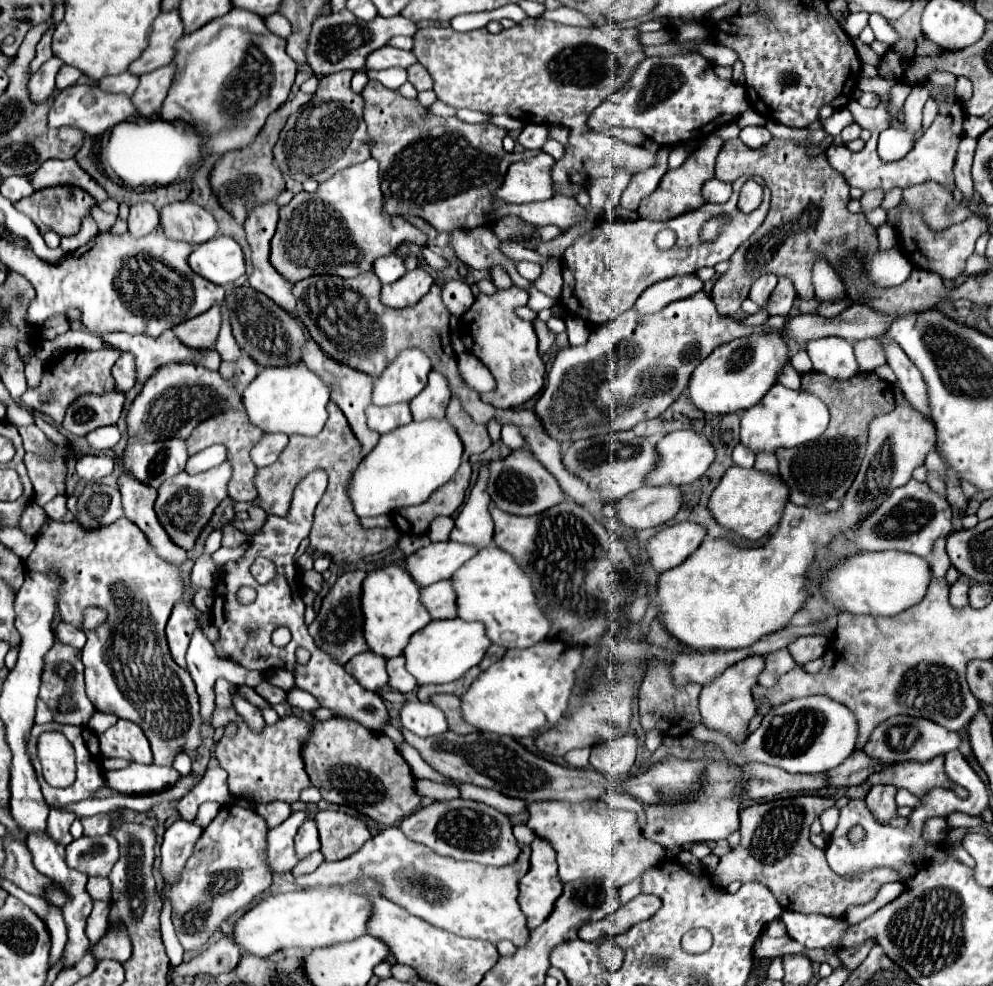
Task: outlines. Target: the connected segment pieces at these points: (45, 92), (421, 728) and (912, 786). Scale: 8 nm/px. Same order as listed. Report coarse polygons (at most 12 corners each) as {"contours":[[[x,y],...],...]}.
{"contours":[[[59,57],[49,59],[27,83],[29,97],[45,103],[55,93]],[[421,701],[401,707],[401,725],[419,737],[447,729],[443,711]],[[943,757],[897,763],[869,783],[891,783],[923,797],[933,787],[959,789],[943,771]]]}

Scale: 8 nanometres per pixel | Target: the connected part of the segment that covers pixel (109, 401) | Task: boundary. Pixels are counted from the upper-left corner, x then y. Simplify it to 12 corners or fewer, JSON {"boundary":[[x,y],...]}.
{"boundary":[[81,395],[69,405],[63,427],[87,435],[115,425],[125,395]]}

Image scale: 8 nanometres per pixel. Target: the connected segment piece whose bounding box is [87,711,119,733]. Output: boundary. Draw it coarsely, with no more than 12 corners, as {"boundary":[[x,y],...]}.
{"boundary":[[95,713],[89,729],[103,733],[107,727],[119,721],[117,715]]}

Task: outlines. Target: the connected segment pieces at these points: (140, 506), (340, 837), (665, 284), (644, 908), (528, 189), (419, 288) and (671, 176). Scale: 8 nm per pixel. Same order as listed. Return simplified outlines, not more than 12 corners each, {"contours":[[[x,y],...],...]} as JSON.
{"contours":[[[119,475],[125,517],[131,519],[171,561],[183,563],[177,547],[153,509],[157,489]],[[317,811],[321,853],[341,861],[371,833],[363,819]],[[695,275],[649,285],[635,301],[639,315],[653,315],[667,303],[703,289]],[[641,893],[611,917],[583,925],[585,941],[619,935],[649,919],[659,897]],[[549,153],[517,161],[495,191],[507,199],[553,197]],[[417,267],[381,287],[381,303],[393,309],[415,305],[433,277]],[[709,135],[641,201],[641,219],[701,207],[723,139]]]}

